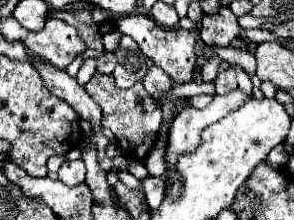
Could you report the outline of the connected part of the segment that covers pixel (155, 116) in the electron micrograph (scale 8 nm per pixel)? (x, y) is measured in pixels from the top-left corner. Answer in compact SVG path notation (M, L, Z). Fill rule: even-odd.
M94 74L84 88L92 96L92 100L102 108L102 126L110 128L116 134L124 154L134 160L144 158L156 142L162 124L162 110L158 110L154 98L144 90L142 82L134 84L128 90L122 90L116 86L112 74Z

